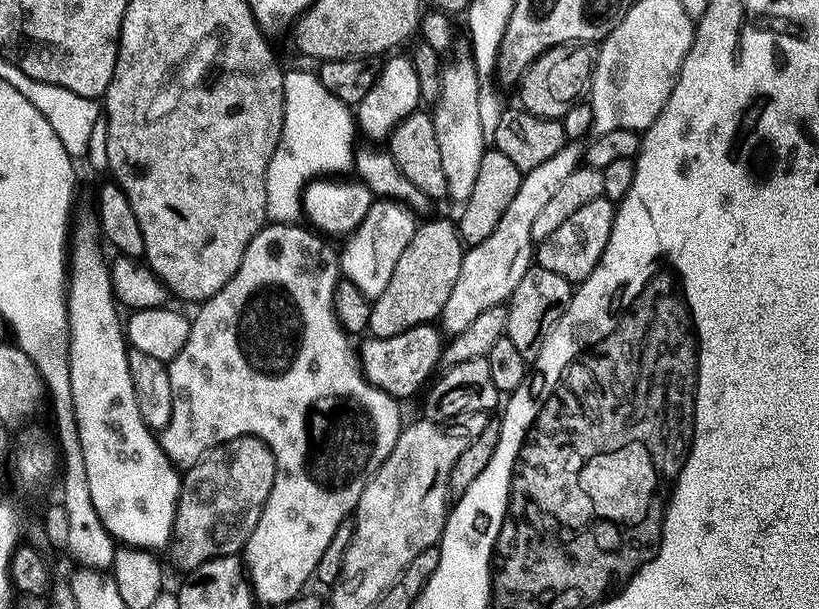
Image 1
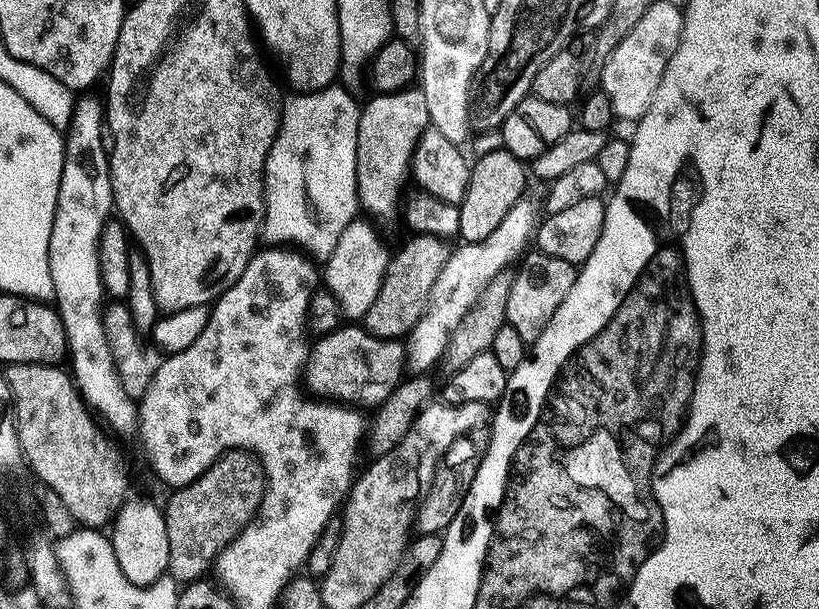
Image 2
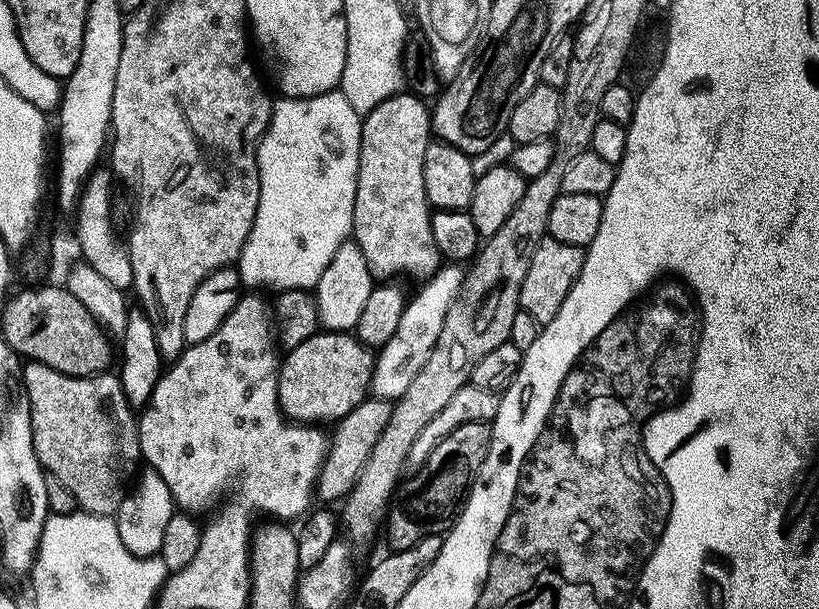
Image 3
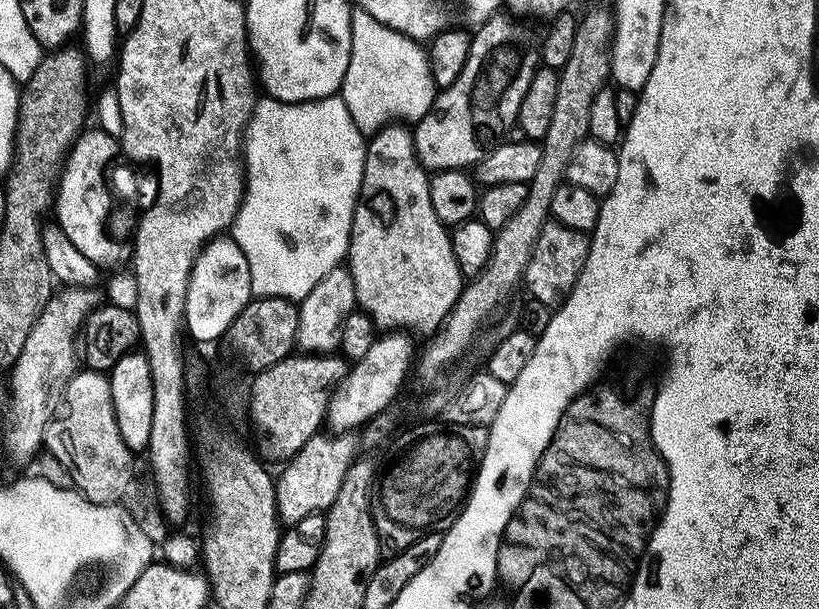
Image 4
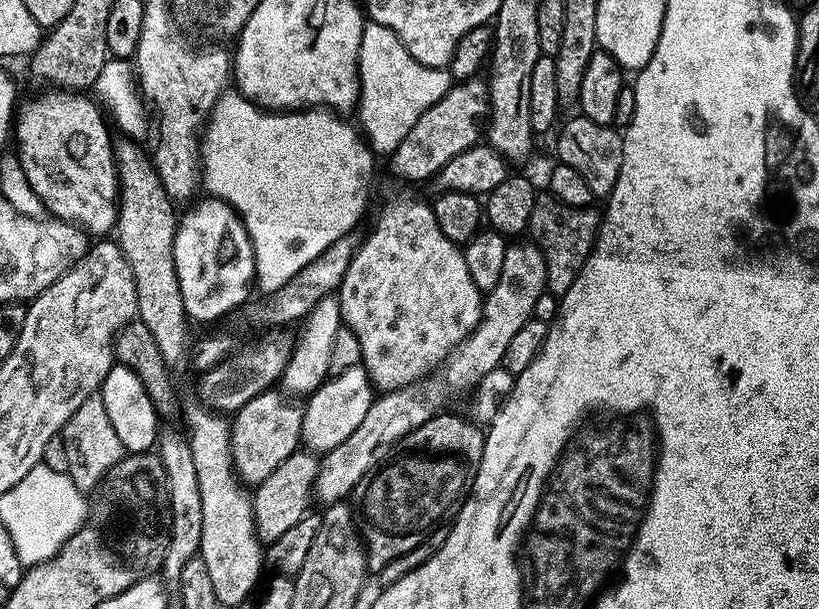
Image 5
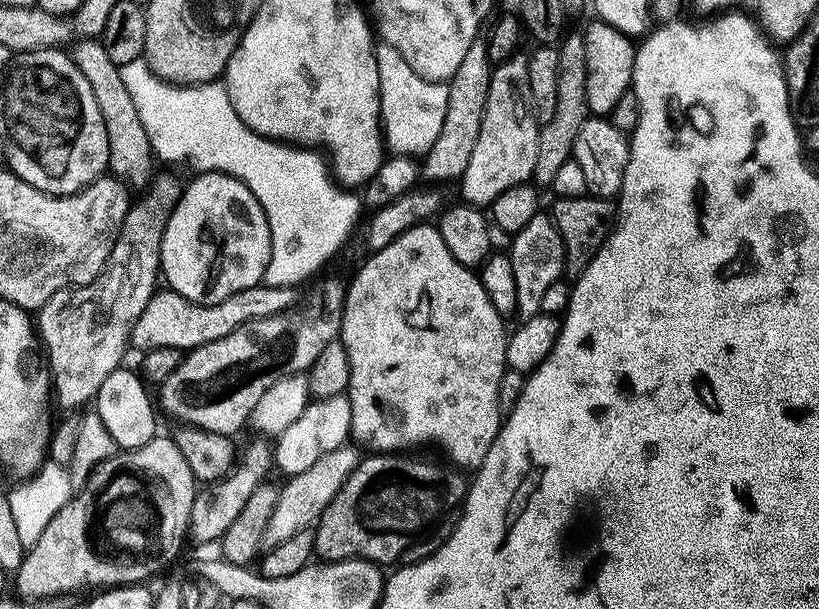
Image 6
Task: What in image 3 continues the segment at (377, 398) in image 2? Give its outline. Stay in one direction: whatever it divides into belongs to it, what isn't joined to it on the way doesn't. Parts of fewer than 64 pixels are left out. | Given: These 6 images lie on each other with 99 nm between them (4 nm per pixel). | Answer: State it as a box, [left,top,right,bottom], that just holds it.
[279,332,375,426]

